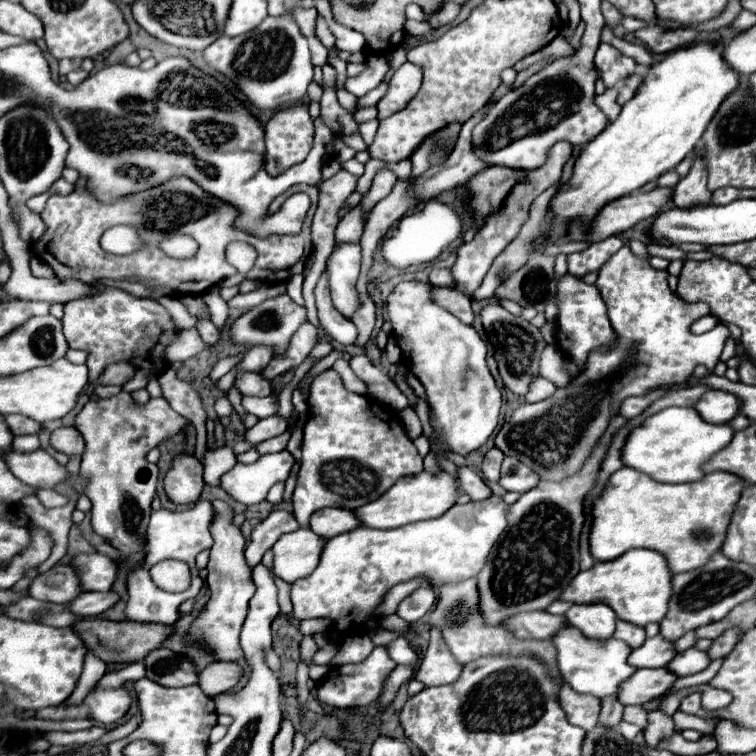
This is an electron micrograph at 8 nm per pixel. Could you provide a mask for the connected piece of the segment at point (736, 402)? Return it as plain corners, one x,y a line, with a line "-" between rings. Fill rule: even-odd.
710,390
696,404
696,410
700,412
700,416
704,416
704,420
712,424
730,422
740,412
740,408
742,408
742,400
724,390

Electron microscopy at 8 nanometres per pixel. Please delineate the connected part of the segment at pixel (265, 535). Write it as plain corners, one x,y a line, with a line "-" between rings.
274,510
266,520
262,520
256,530
252,532
252,542
248,544
246,548
246,564
250,568
254,568
256,564
260,564
264,552
268,548
274,546
274,542
286,534
286,532
292,532
292,530
298,530
298,524
296,524
296,518
286,512
286,510

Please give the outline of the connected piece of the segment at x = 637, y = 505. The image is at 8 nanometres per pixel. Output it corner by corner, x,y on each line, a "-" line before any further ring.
624,466
594,502
590,552
596,560
614,560
632,548
648,548
664,554
674,574
696,570
722,548
744,488
746,482
730,472
712,472
696,484
664,484

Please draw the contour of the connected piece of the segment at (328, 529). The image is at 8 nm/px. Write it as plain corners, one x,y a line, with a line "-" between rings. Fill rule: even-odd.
322,508
310,520
310,528
322,538
332,538
338,534
350,532
358,526
360,526
360,520
356,512
348,508

